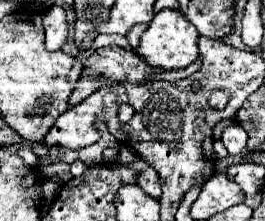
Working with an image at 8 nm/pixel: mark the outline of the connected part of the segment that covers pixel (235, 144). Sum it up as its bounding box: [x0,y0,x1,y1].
[221,122,247,156]

